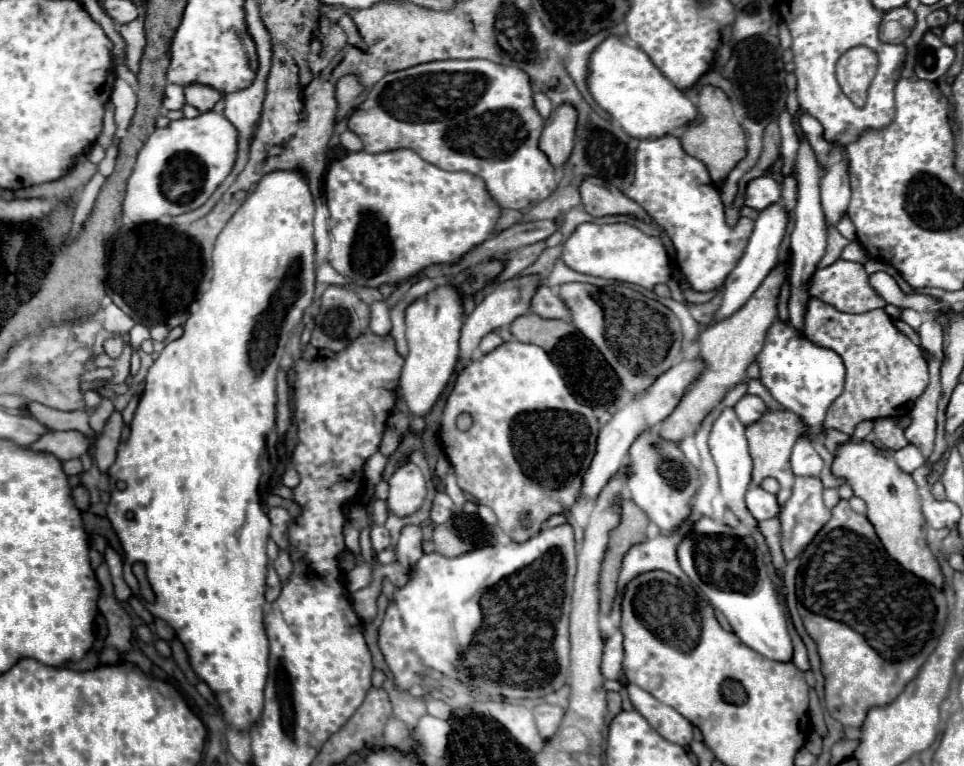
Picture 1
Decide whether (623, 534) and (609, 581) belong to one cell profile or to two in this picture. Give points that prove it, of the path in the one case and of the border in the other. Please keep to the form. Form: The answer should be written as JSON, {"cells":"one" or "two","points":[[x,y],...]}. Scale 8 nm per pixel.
{"cells":"one","points":[[613,558]]}

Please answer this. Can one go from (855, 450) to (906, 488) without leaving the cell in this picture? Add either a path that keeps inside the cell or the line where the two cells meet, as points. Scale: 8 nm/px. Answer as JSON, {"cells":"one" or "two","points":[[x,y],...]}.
{"cells":"one","points":[[869,454],[895,478]]}

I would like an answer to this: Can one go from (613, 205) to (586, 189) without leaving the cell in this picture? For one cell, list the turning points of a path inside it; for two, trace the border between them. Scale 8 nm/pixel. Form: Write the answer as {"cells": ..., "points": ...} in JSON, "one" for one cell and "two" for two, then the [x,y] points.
{"cells":"one","points":[[612,202]]}

